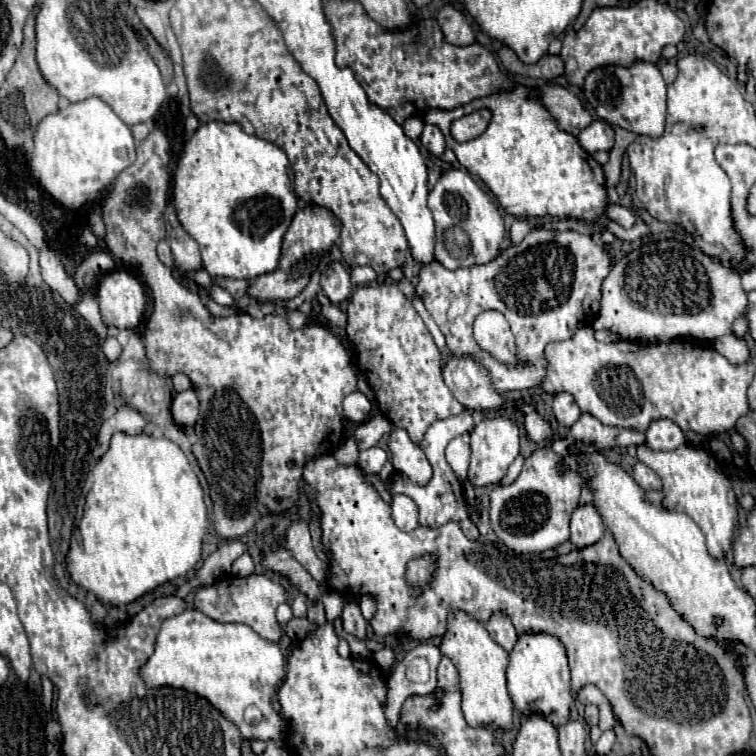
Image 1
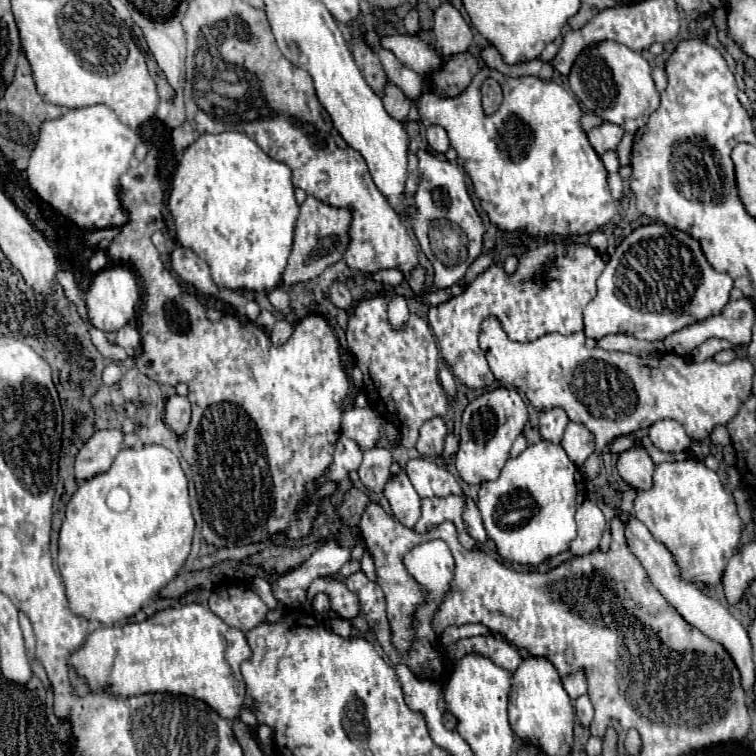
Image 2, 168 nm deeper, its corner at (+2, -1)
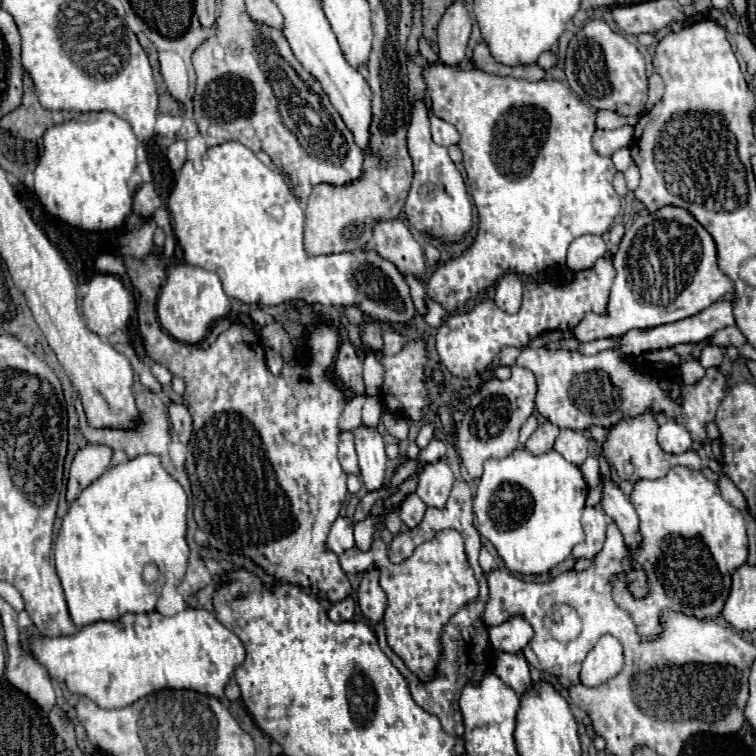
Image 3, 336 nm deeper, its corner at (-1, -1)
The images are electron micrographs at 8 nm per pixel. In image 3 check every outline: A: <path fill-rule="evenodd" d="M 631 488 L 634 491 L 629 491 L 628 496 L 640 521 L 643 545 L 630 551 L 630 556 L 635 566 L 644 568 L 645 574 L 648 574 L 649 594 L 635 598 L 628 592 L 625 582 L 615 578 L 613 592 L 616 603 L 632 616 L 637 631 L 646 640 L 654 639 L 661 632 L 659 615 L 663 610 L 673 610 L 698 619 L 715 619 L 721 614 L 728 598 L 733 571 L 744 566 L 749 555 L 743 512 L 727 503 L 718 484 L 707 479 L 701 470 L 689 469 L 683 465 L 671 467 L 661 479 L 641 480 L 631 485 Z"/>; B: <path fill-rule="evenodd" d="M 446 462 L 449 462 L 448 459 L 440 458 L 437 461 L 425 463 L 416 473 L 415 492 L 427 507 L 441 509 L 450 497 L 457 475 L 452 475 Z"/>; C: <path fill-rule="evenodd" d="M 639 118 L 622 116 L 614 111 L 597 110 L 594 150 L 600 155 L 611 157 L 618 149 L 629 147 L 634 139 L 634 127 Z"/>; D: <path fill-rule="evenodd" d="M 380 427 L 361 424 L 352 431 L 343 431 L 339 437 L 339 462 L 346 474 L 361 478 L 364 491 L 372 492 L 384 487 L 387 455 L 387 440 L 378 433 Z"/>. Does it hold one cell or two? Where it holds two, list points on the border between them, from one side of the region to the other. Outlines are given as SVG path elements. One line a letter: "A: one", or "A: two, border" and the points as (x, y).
A: one
B: one
C: two, border (632, 126), (630, 124), (623, 124), (617, 128), (597, 129)
D: two, border (351, 431), (356, 454), (360, 476)

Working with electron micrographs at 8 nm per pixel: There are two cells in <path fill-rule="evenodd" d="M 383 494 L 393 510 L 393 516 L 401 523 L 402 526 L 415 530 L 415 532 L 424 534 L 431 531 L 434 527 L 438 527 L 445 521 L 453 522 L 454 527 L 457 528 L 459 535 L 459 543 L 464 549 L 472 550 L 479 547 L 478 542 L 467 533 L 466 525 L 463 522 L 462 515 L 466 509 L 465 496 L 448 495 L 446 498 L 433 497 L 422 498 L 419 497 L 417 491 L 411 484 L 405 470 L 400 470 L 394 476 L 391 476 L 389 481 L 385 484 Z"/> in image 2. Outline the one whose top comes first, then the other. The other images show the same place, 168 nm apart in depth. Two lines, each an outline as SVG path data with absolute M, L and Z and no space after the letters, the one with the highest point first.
M405 470L391 476L385 484L383 494L393 510L393 516L402 526L409 529L417 524L421 517L421 500L411 484Z
M448 495L446 498L422 498L421 517L412 529L417 533L424 534L445 521L453 522L462 547L467 550L476 549L479 544L467 533L462 519L464 509L466 509L465 496Z

